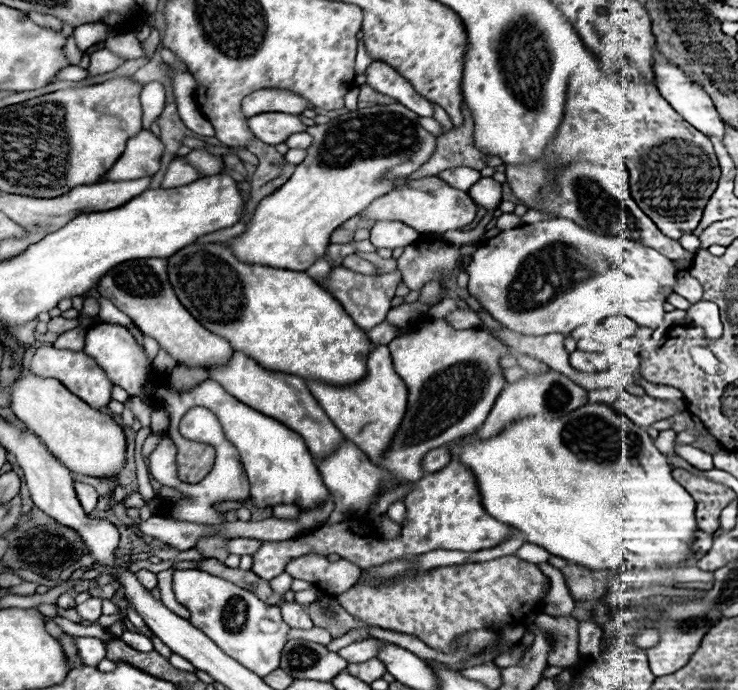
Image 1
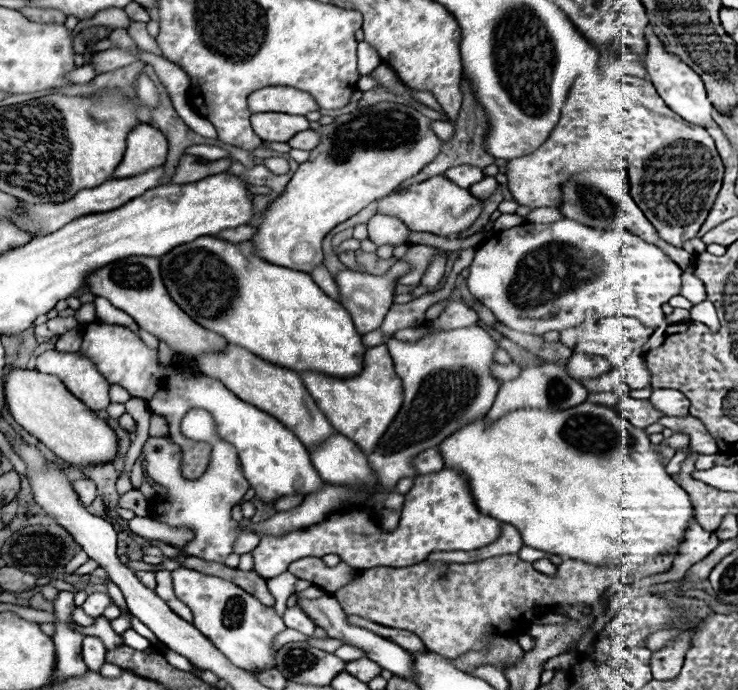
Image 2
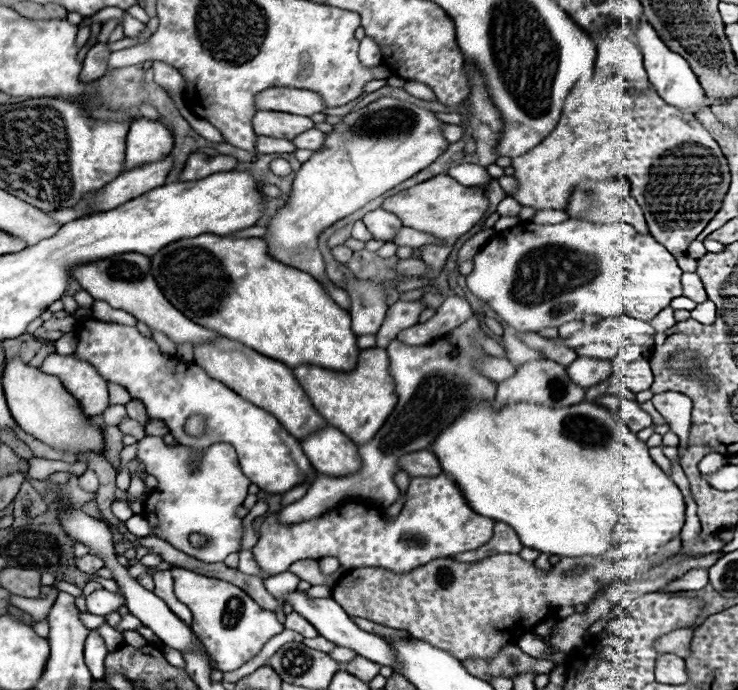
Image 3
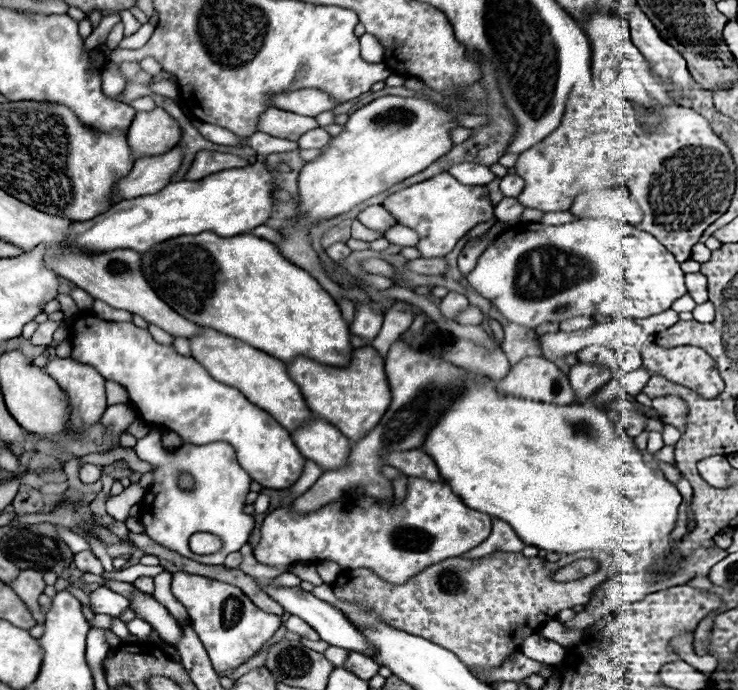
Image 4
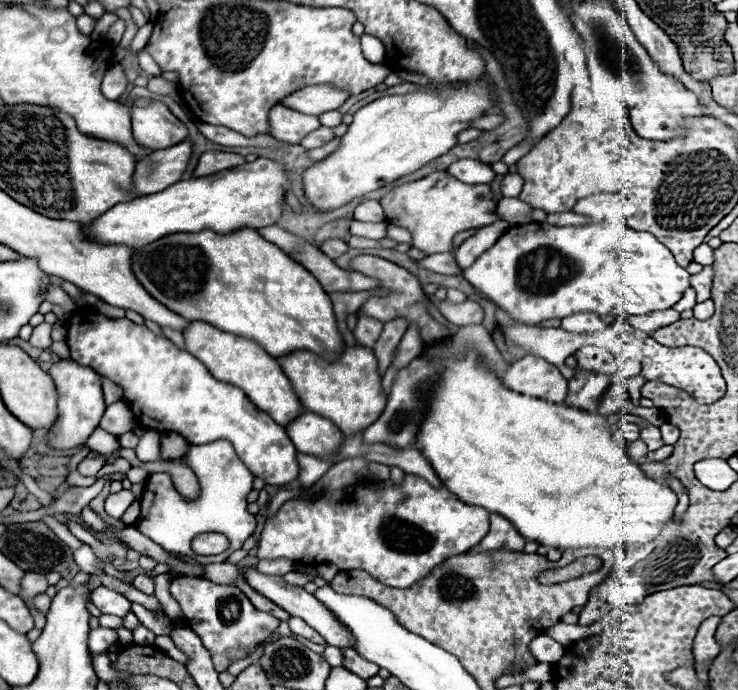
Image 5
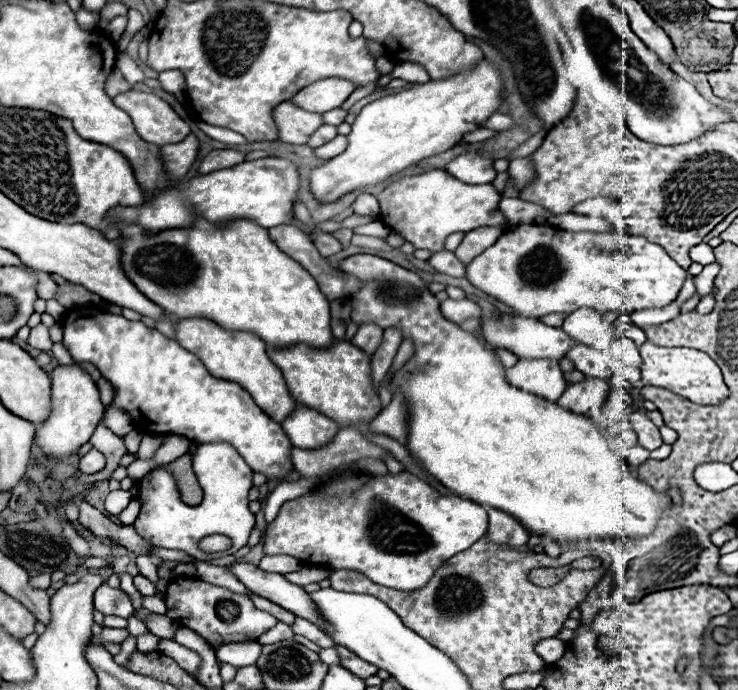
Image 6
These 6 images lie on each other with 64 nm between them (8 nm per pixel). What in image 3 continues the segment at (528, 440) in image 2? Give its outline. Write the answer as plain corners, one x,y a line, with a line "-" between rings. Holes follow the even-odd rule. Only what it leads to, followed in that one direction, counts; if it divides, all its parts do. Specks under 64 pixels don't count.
476,402
472,406
468,406
464,410
464,414
458,414
450,426
446,426
430,444
430,450
434,452
434,456
440,460
440,466
444,470
444,474
448,474
456,486
460,488
462,494
466,494
466,500
470,504
470,508
482,516
492,516
498,522
506,522
508,526
512,526
516,530
516,534
520,536
522,544
546,554
558,554
558,556
584,556
584,554
592,554
592,556
602,556
606,560
615,560
616,563
622,560
635,560
637,556
643,554
643,564
647,565
649,558
653,557
661,551
662,544
670,542
674,534
678,534
684,526
684,496
678,490
678,486
670,480
670,476
666,476
650,458
648,454
648,446
644,442
640,442
636,438
634,432
628,430
628,426
624,426
622,422
618,422
610,410
598,406
598,404
590,404
590,402
580,402
576,406
568,406
568,408
548,408
548,406
540,406
540,404
530,404
530,402
516,402
516,404
506,404
500,410
494,408
492,402

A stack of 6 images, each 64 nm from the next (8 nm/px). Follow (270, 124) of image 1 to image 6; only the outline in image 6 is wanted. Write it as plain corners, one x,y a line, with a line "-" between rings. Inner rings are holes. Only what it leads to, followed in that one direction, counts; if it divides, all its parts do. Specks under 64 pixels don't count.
290,100
282,102
274,112
276,126
280,130
280,140
288,144
306,144
308,138
324,124
322,114
308,112

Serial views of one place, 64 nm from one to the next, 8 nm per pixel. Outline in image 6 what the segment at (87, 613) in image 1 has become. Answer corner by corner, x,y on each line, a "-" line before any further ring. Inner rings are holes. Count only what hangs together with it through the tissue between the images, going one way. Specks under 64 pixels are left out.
102,584
96,594
94,594
94,608
102,612
104,616
120,616
120,618
130,618
134,614
132,600
128,598
126,592
120,588
112,588
108,584

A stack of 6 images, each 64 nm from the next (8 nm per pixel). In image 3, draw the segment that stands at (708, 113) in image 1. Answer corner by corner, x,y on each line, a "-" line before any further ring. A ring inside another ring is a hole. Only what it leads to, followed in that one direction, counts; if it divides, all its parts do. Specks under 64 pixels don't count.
644,16
636,22
634,38
636,38
638,48
642,50
648,78
650,78
650,82
654,84
654,88
658,90
658,94
660,94
668,104
672,104
672,106
676,106
676,108
682,108
682,110
688,110
690,114
698,114
698,110
704,108
704,90
702,90
702,86
700,86
696,74
690,70
688,62
686,62
680,54
672,52
672,50
658,38
656,30
646,22

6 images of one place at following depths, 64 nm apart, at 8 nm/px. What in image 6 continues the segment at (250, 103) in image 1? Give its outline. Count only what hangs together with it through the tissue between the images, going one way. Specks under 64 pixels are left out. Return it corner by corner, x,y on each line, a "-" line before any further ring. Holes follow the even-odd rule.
322,78
306,88
302,88
292,102
308,112
328,112
340,108
342,102
354,92
356,84
344,78

